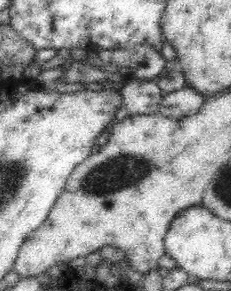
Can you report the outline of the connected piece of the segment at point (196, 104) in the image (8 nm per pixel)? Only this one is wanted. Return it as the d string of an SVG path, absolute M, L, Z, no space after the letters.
M188 86L165 93L159 109L159 113L176 120L195 116L204 106L203 93Z

